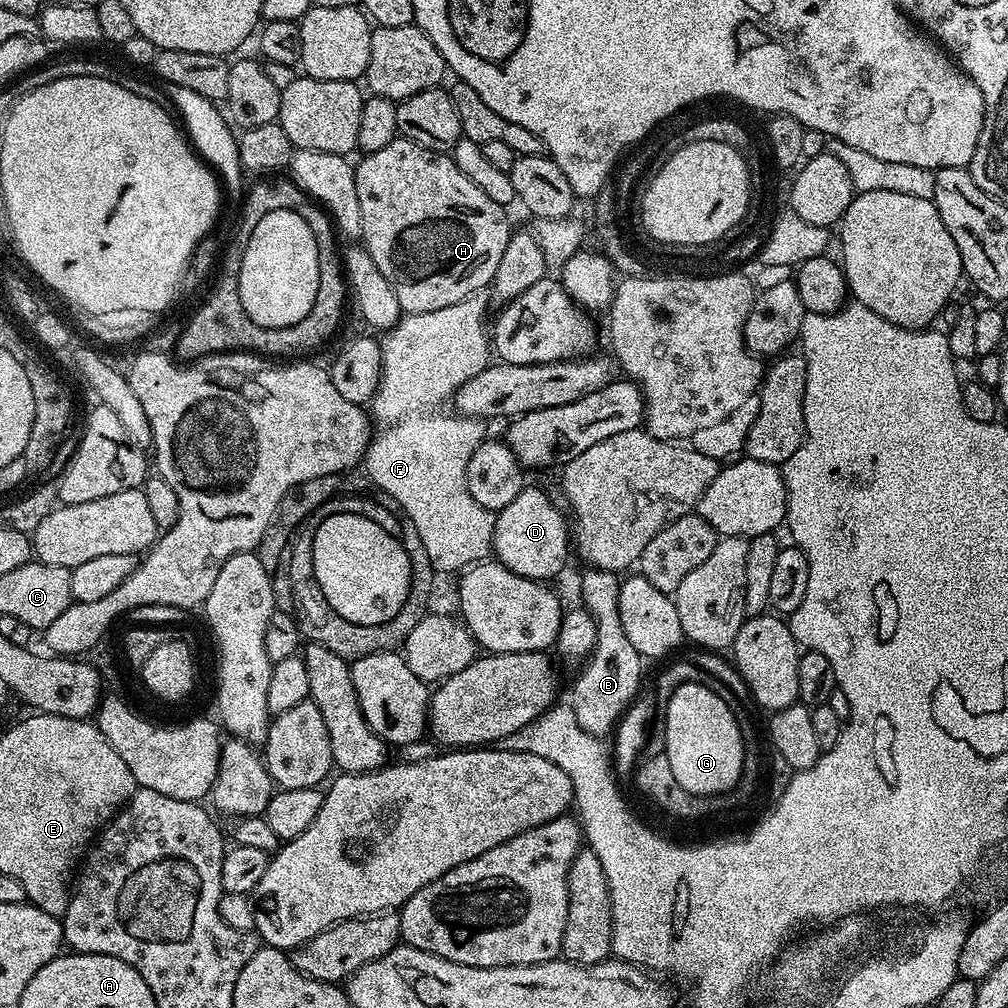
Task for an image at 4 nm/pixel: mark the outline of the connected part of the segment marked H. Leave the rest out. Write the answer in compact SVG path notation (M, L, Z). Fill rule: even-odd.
M394 139L363 159L355 165L358 206L362 206L362 240L378 270L398 294L401 309L408 314L442 310L442 306L465 300L471 292L487 289L496 276L498 262L502 262L510 235L505 205L490 202L458 170L451 155L431 152L413 140Z

